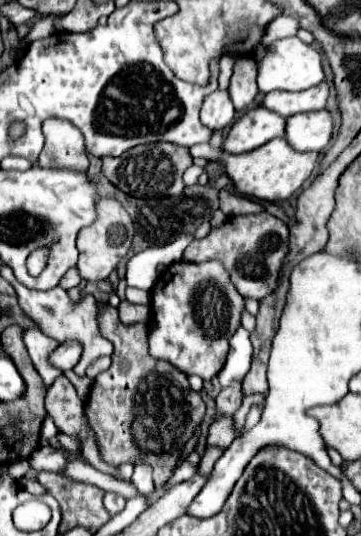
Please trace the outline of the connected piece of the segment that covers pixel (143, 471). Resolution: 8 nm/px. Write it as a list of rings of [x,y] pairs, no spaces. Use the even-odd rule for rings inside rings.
[[[136,463],[134,475],[132,475],[134,485],[140,489],[142,495],[148,495],[154,491],[154,481],[152,481],[152,469],[146,463]]]

